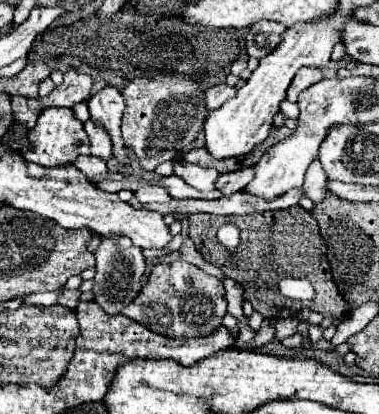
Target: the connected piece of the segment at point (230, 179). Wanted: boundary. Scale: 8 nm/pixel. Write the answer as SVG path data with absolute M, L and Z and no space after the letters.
M242 168L236 172L222 174L216 180L216 190L220 190L224 196L230 196L230 194L238 192L240 188L244 188L252 180L252 176L254 176L254 168Z

